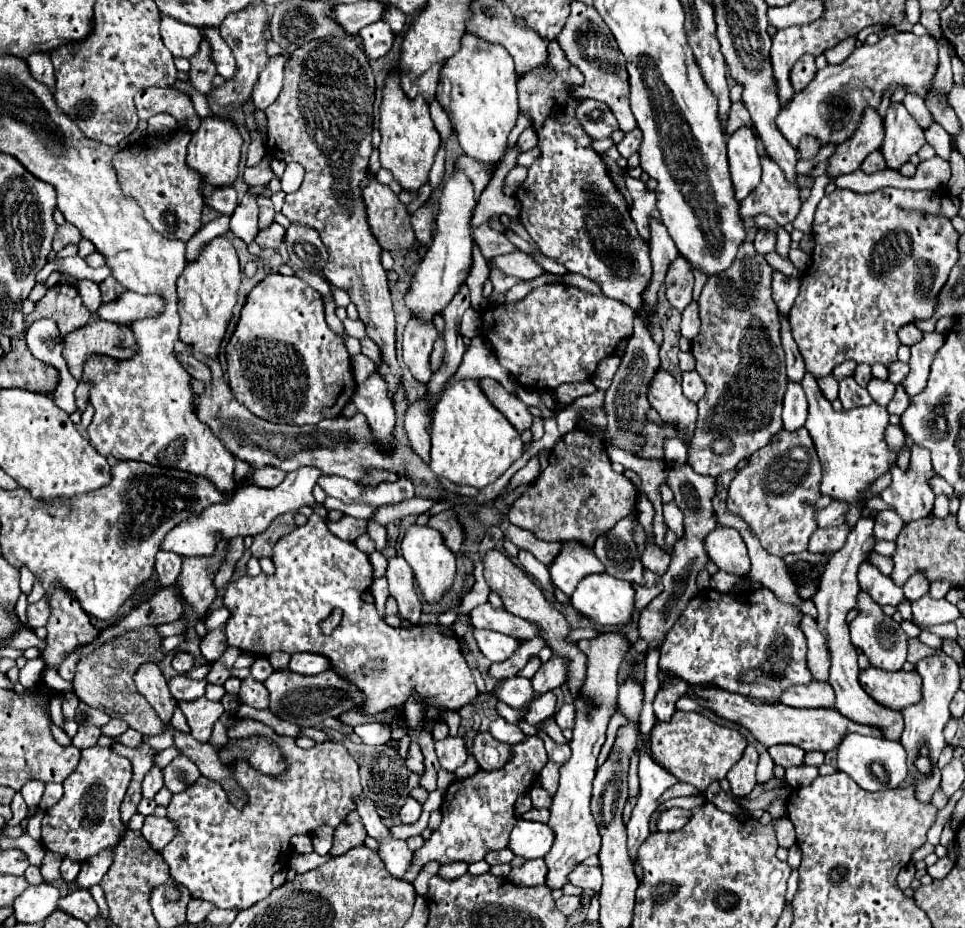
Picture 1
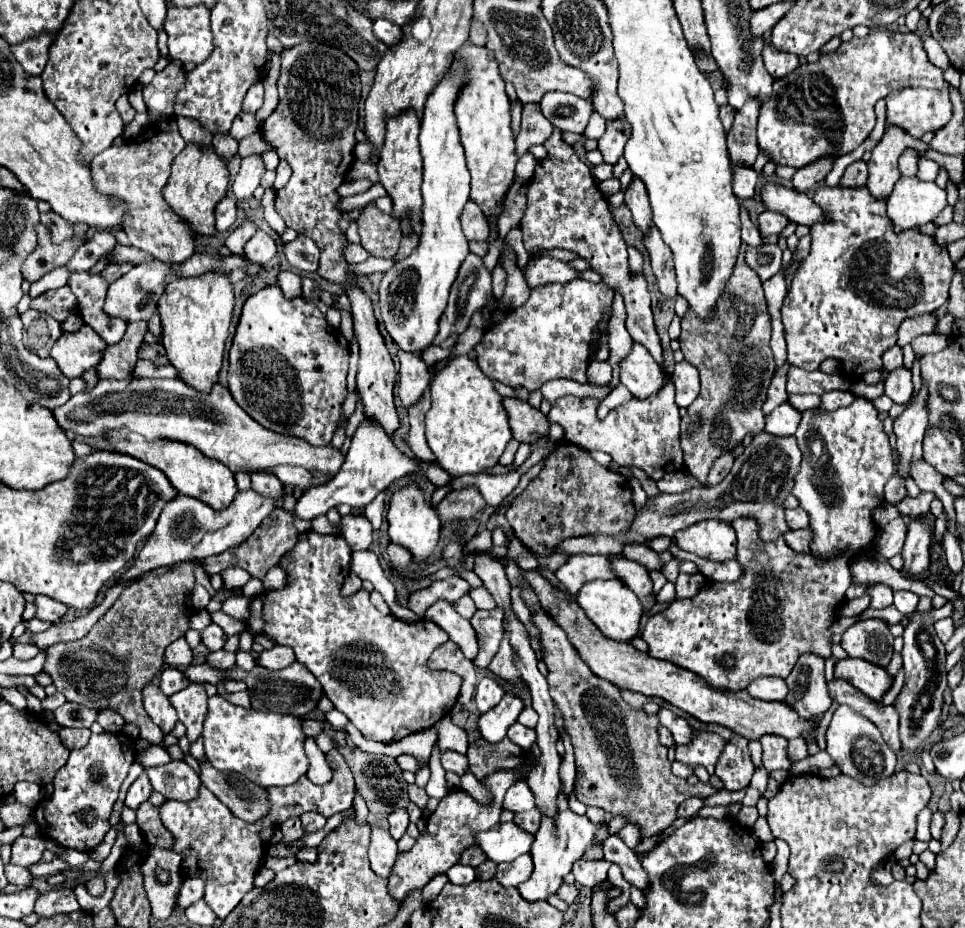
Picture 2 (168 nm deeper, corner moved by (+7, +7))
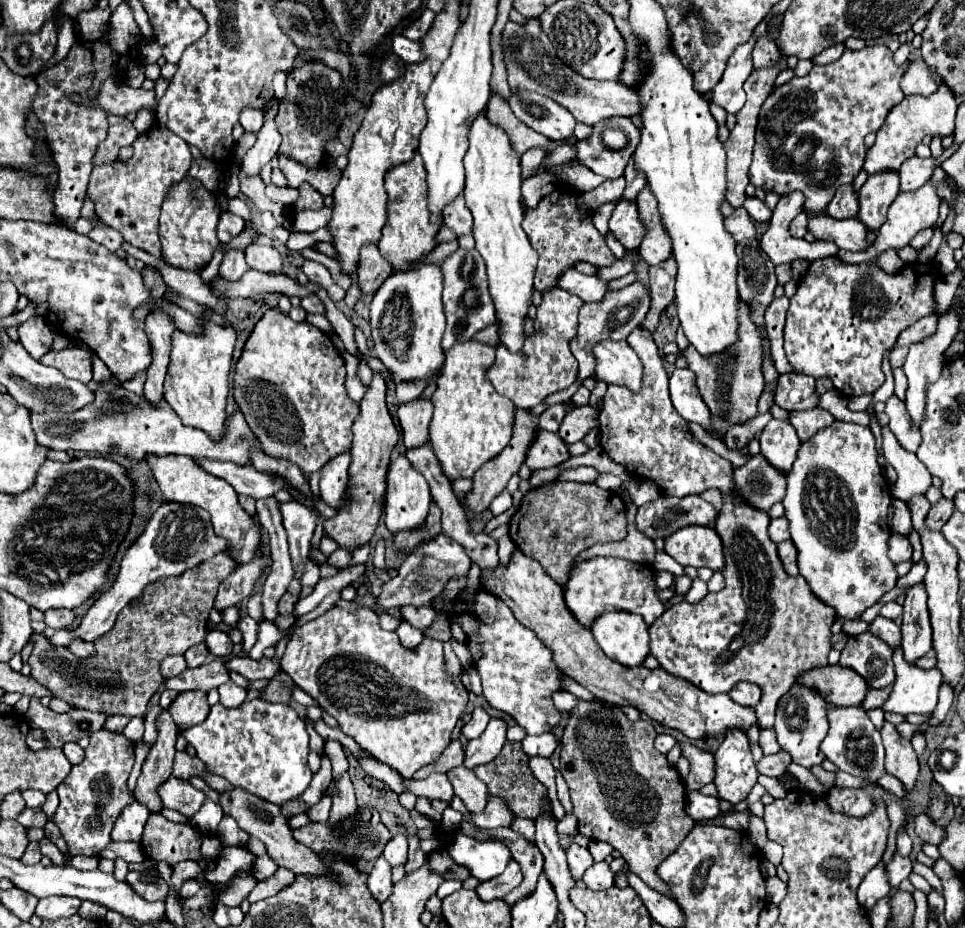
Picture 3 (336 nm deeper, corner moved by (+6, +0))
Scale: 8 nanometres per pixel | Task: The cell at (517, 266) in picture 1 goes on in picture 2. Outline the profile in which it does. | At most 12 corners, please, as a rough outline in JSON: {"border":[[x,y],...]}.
{"border":[[548,256],[528,260],[530,288],[576,278],[566,262]]}

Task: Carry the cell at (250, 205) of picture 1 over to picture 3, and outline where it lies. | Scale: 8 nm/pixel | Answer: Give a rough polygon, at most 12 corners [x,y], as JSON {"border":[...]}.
{"border":[[273,119],[257,133],[243,157],[247,175],[259,175],[279,151],[281,135]]}

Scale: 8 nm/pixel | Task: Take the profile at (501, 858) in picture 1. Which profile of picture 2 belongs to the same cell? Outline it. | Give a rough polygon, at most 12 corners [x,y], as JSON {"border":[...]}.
{"border":[[472,846],[464,850],[460,864],[476,868],[486,860],[482,848]]}

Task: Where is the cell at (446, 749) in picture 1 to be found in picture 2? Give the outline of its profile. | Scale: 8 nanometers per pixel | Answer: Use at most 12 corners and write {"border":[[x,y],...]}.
{"border":[[456,750],[442,752],[444,770],[464,774],[468,760]]}

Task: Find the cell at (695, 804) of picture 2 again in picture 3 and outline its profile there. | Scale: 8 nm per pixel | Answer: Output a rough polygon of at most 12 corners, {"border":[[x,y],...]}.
{"border":[[687,791],[691,819],[713,819],[721,815],[719,799],[699,791]]}

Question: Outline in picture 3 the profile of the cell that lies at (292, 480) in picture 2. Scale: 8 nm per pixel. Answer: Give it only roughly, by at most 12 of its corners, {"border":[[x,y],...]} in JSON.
{"border":[[193,461],[253,499],[273,497],[287,483],[229,461]]}

